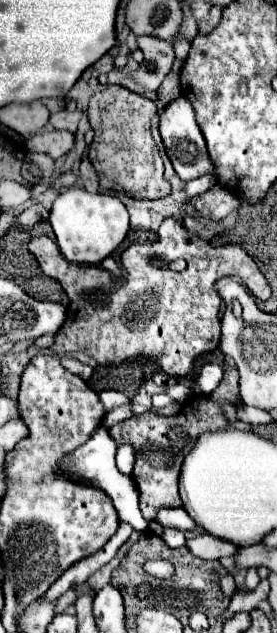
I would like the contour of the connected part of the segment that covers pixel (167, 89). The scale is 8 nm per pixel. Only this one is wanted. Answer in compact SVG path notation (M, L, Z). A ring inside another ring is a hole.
M177 60L177 62L173 64L173 70L171 70L169 76L167 76L167 82L163 82L163 86L161 86L161 90L159 90L159 96L161 96L161 98L177 96L177 92L179 92L179 70L181 70L181 66L183 66L181 60Z

